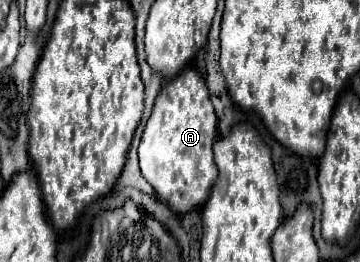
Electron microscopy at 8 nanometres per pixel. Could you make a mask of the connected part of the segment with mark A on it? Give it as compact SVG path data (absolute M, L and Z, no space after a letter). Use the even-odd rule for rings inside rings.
M185 67L177 77L165 81L157 93L139 145L141 175L175 213L183 215L207 201L217 179L211 151L217 135L217 115L209 99L205 77L193 67Z

